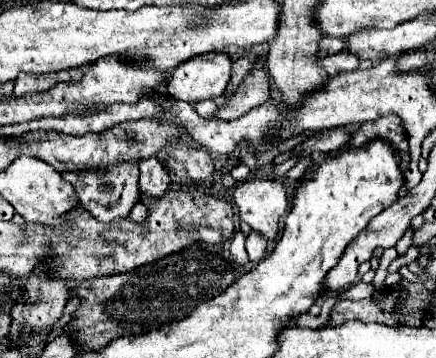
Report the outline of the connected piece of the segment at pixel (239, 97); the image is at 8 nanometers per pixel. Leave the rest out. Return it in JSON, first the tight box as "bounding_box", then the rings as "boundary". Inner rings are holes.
{"bounding_box":[216,66,270,120],"boundary":[[[256,66],[254,72],[250,72],[244,84],[236,90],[236,96],[218,108],[216,118],[236,120],[238,116],[244,116],[258,104],[264,104],[268,98],[270,98],[270,78],[262,70],[262,66]]]}

